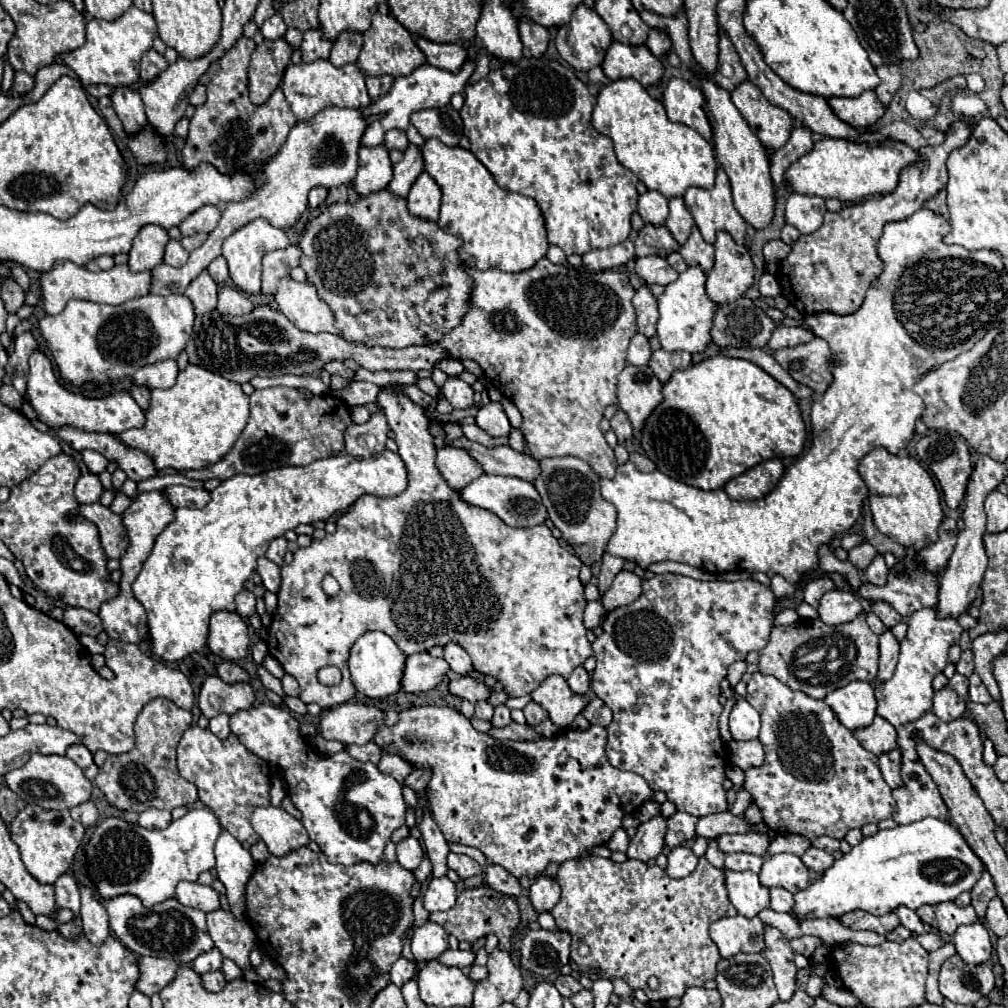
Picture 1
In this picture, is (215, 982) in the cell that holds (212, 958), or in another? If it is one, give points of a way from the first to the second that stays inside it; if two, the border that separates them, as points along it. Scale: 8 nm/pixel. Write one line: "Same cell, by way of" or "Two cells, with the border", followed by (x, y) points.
Two cells, with the border (201, 976), (203, 976), (205, 973), (221, 970)

